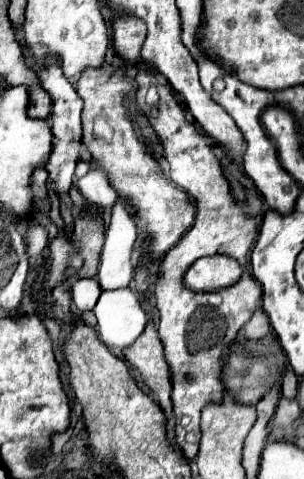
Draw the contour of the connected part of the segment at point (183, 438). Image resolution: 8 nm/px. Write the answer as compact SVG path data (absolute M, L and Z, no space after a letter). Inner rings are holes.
M141 70L137 74L137 92L136 98L140 99L140 104L145 104L143 98L146 98L147 104L153 106L147 106L145 108L145 114L151 122L151 126L155 128L155 132L159 134L161 138L161 144L163 144L163 158L167 160L169 164L169 176L175 184L179 184L181 188L185 188L195 200L197 200L197 206L199 206L199 212L197 212L197 218L195 218L195 224L193 228L179 240L179 244L169 250L169 254L163 258L161 266L159 266L159 274L157 274L157 282L155 282L155 300L157 300L157 312L159 312L159 340L165 348L165 360L167 360L167 366L171 370L171 384L173 384L173 392L171 392L171 400L173 400L173 412L175 412L175 434L177 434L177 444L183 452L183 456L187 460L193 460L197 450L199 450L199 438L201 438L201 432L199 432L199 416L201 416L201 410L203 406L207 404L221 404L223 402L223 386L221 386L221 380L219 380L219 374L221 374L221 356L223 356L223 350L235 340L239 328L253 316L253 312L257 310L257 306L261 304L261 286L259 282L253 278L253 272L251 272L251 266L249 266L249 254L253 250L253 244L257 240L257 222L253 218L249 218L243 210L243 206L233 198L231 194L231 188L229 188L229 182L227 178L223 176L223 168L221 164L217 162L217 156L215 156L215 150L207 144L205 136L195 130L195 126L185 118L183 114L183 108L179 104L179 100L173 96L171 88L169 86L163 86L163 84L157 84L157 90L159 90L159 102L158 93L156 87L151 86L155 84L155 74L149 72L149 70ZM213 254L225 254L225 256L231 256L235 258L241 268L243 268L243 274L241 278L233 284L233 286L227 286L227 288L221 288L221 290L215 290L215 292L193 292L189 290L185 284L183 284L183 276L185 272L191 268L191 264L203 256L213 256Z

